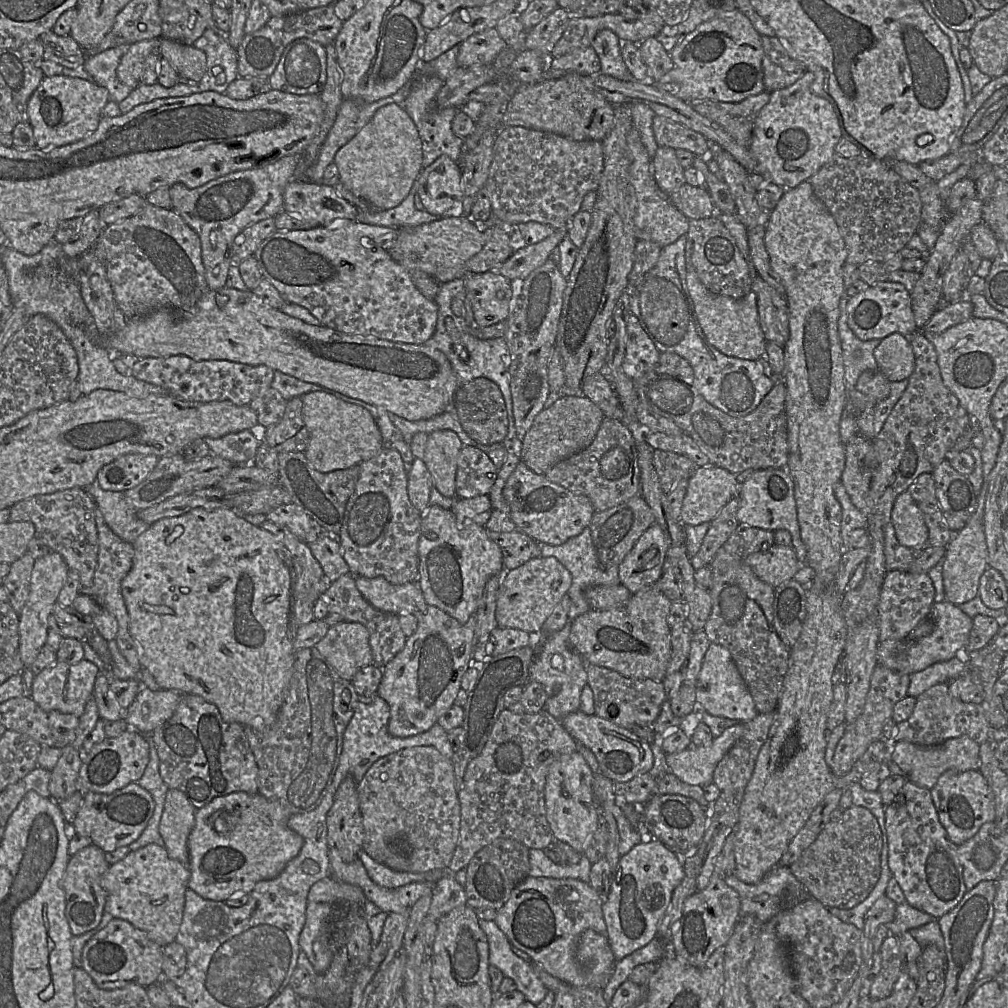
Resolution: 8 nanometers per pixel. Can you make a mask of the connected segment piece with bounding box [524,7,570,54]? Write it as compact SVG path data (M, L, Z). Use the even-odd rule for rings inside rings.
M557 7L541 22L525 31L525 49L550 54L563 35L569 20L565 10Z

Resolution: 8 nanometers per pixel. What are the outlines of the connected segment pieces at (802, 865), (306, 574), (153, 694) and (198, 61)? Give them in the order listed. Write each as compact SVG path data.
M852 805L839 820L830 821L816 840L790 866L811 897L826 907L850 909L864 901L880 877L881 830L866 808Z
M265 520L261 528L276 535L291 558L291 591L294 600L308 599L315 603L330 586L326 575L313 556L309 545L298 539L287 527Z
M141 686L132 704L123 712L129 727L150 734L174 714L181 693L177 690L150 690Z
M167 38L160 41L161 58L166 59L184 78L199 82L206 71L206 54L192 45L185 45Z

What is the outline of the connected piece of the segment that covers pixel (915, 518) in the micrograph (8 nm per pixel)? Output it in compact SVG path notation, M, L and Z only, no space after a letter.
M907 490L899 494L893 504L891 523L901 545L911 549L928 546L923 514Z

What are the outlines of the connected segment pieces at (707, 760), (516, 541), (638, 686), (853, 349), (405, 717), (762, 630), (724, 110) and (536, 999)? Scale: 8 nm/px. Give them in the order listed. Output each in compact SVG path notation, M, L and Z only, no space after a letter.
M738 723L725 729L708 746L691 743L689 748L681 752L666 754L669 771L688 784L701 787L709 785L713 782L717 764L743 733L744 725Z
M517 530L512 532L487 531L488 537L500 548L503 555L505 570L512 570L532 558L542 556L541 545L525 533Z
M587 663L587 683L594 696L595 715L618 726L632 729L633 725L652 725L667 700L663 683L651 679L634 679L618 672Z
M844 295L840 300L840 315L838 332L842 346L844 380L846 393L853 390L859 376L866 370L878 370L874 351L880 344L880 339L861 340L851 330L848 324L847 304L849 298Z
M382 576L356 577L356 587L374 608L395 615L411 613L417 618L418 627L415 633L407 638L404 648L382 669L383 675L376 694L390 706L388 731L392 736L404 738L426 732L459 701L462 677L473 663L476 613L465 624L461 624L443 610L428 604L416 582L393 585Z
M722 547L710 562L710 567L712 584L708 591L712 608L704 632L711 643L728 649L758 713L775 712L791 648L781 641L773 626L774 587L760 580L741 557L726 552Z
M763 91L738 103L716 100L692 100L700 115L720 125L738 144L749 147L755 119L769 102L770 93Z
M480 920L479 925L488 941L489 965L498 968L505 977L511 978L516 984L516 989L525 996L526 1001L529 1001L534 1005L540 1003L549 990L534 973L532 963L527 963L515 955L511 950L511 943L506 935L499 929L495 921Z

